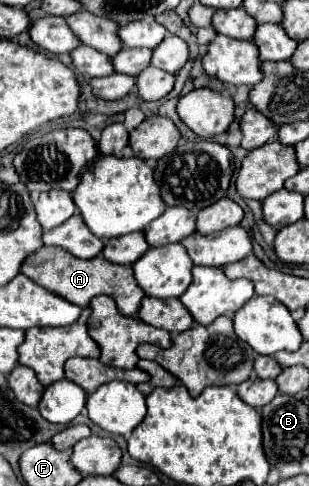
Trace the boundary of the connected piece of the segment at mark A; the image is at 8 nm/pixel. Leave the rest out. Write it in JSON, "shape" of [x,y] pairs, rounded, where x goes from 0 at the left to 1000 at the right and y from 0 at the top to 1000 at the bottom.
{"shape":[[[136,508],[117,521],[104,521],[97,529],[84,529],[84,537],[71,541],[65,558],[97,570],[104,578],[117,578],[123,586],[162,595],[168,603],[220,615],[239,628],[278,632],[291,623],[298,611],[311,607],[356,607],[382,632],[382,640],[395,648],[440,648],[453,636],[453,619],[466,611],[466,599],[447,591],[427,553],[401,549],[401,545],[375,545],[356,541],[330,529],[304,529],[304,533],[252,533],[233,521],[194,512],[194,508]]]}

